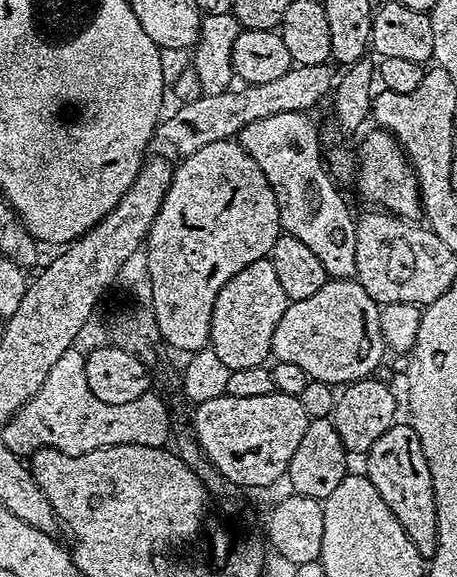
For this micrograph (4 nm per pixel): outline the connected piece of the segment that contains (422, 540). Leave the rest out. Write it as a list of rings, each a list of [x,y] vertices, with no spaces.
[[[397,422],[390,429],[386,429],[386,433],[382,433],[382,437],[378,437],[378,441],[374,441],[374,445],[366,453],[367,459],[366,474],[374,485],[374,489],[378,489],[382,501],[386,501],[386,505],[390,505],[390,513],[394,513],[394,517],[398,517],[398,525],[402,525],[406,537],[410,541],[414,541],[418,553],[425,557],[431,557],[436,552],[438,513],[434,505],[434,485],[430,481],[430,465],[426,465],[426,453],[422,453],[422,441],[418,441],[418,433],[407,422]]]

